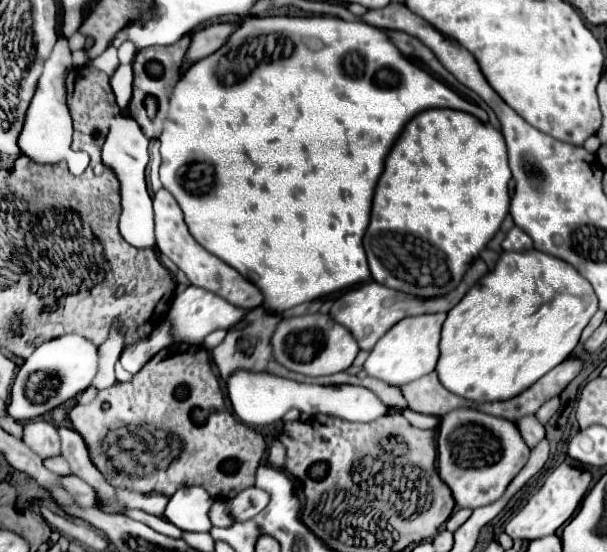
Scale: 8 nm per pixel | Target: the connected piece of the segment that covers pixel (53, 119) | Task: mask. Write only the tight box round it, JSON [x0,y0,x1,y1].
[17,37,73,163]

